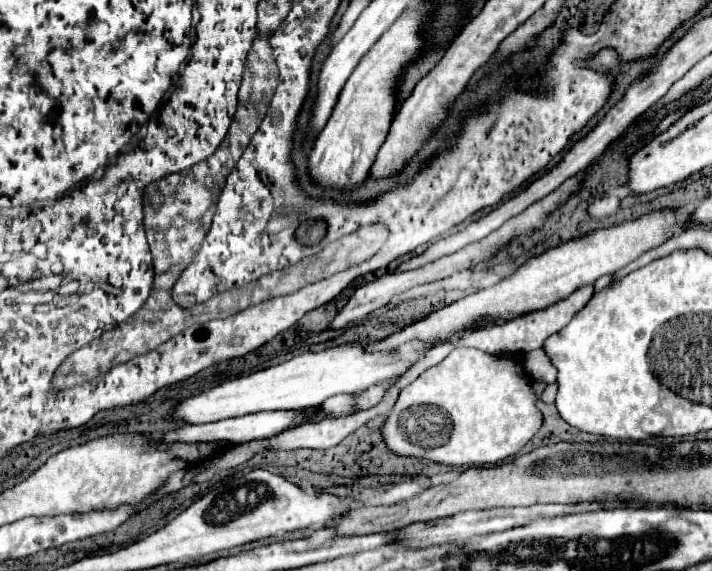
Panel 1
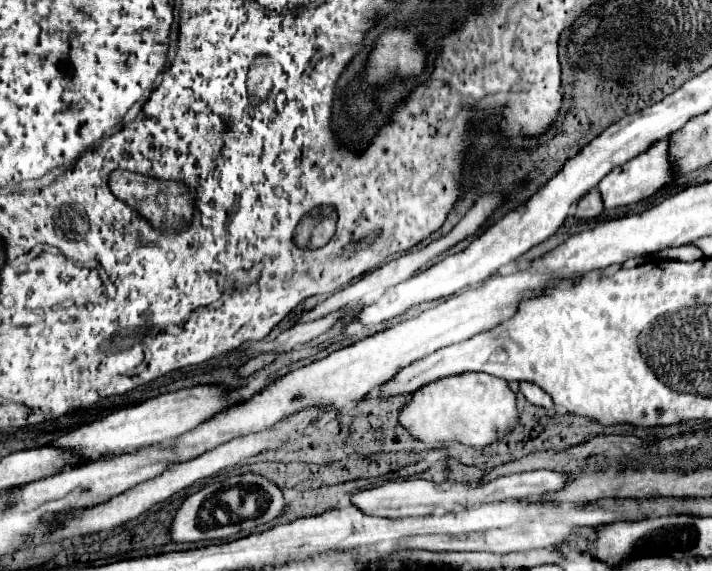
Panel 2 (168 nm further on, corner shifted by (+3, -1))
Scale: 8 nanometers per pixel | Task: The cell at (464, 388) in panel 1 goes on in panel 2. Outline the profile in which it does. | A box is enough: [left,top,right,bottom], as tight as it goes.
[398,371,520,451]

